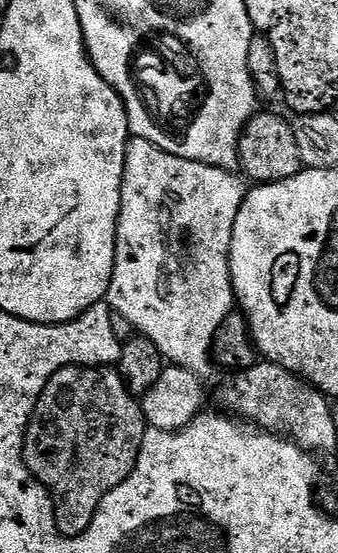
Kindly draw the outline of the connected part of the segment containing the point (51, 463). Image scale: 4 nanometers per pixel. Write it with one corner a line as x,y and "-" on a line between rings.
70,365
59,370
47,381
27,428
23,456
27,469
42,485
54,493
56,490
69,505
83,506
87,513
59,514
56,518
54,515
53,522
60,534
74,536
83,534
90,528
92,515
97,509
96,504
113,488
120,486
131,475
131,471
136,469
145,446
143,430
145,431
143,407
137,401
136,395
127,389
127,383
119,375
118,369

